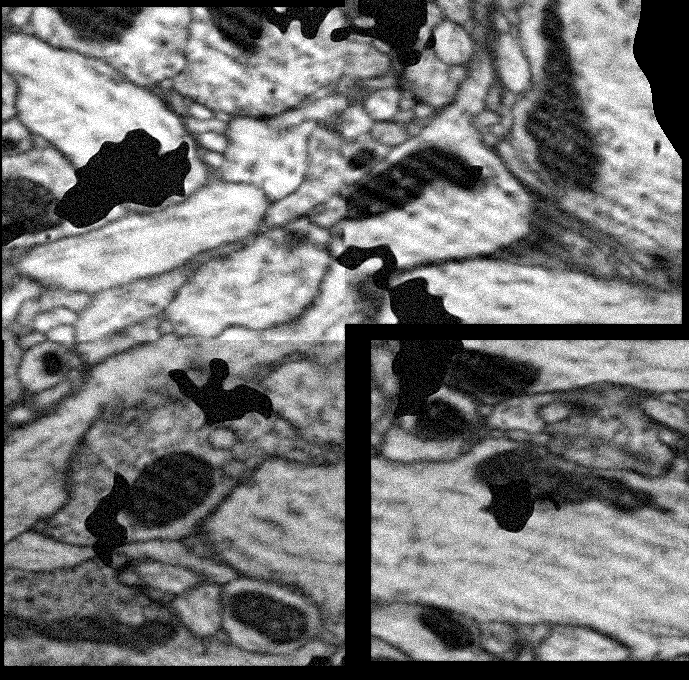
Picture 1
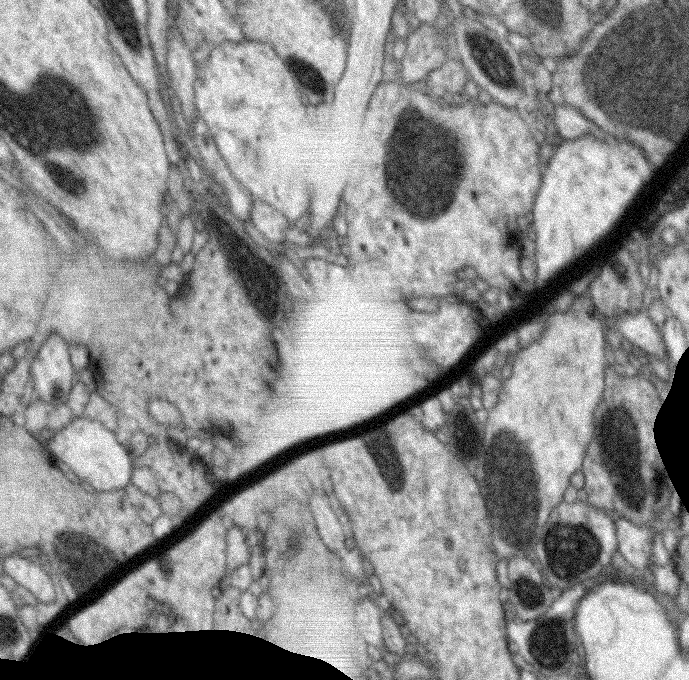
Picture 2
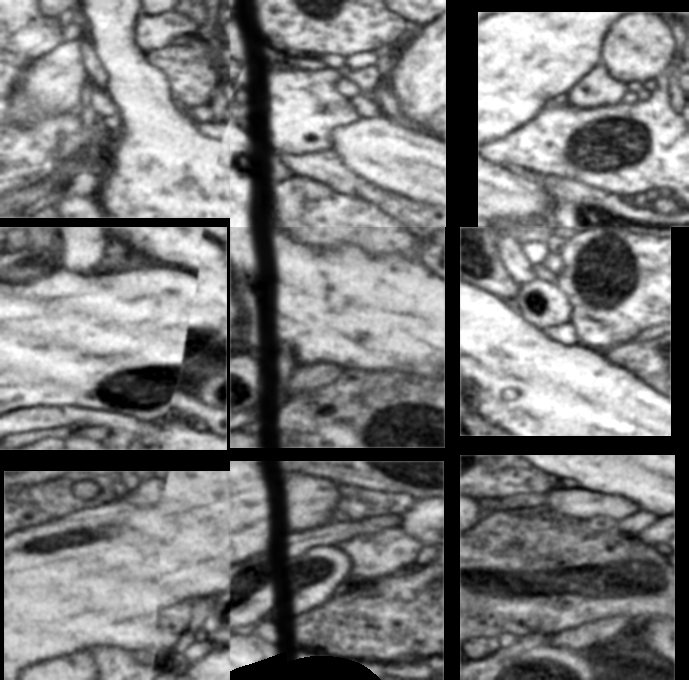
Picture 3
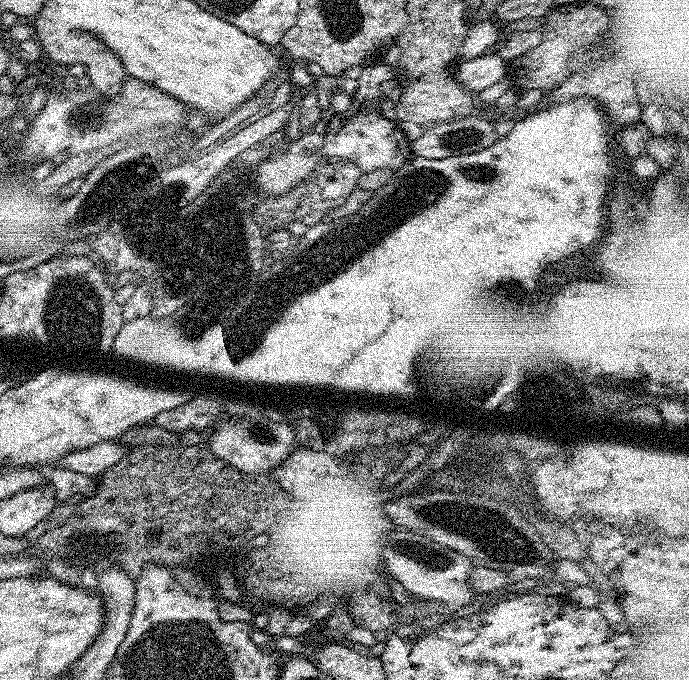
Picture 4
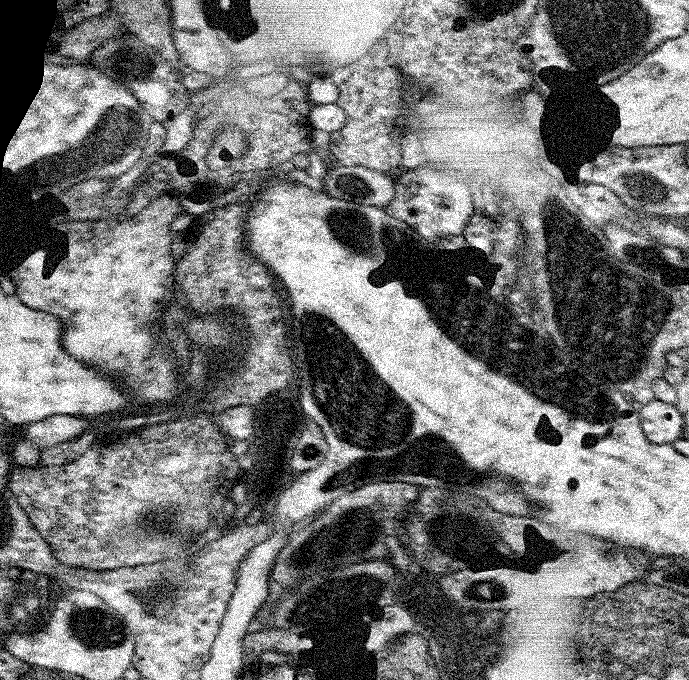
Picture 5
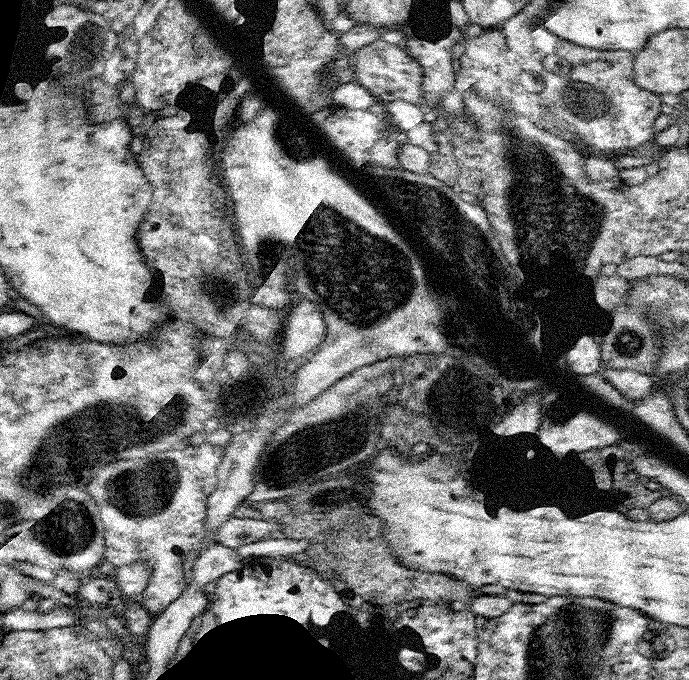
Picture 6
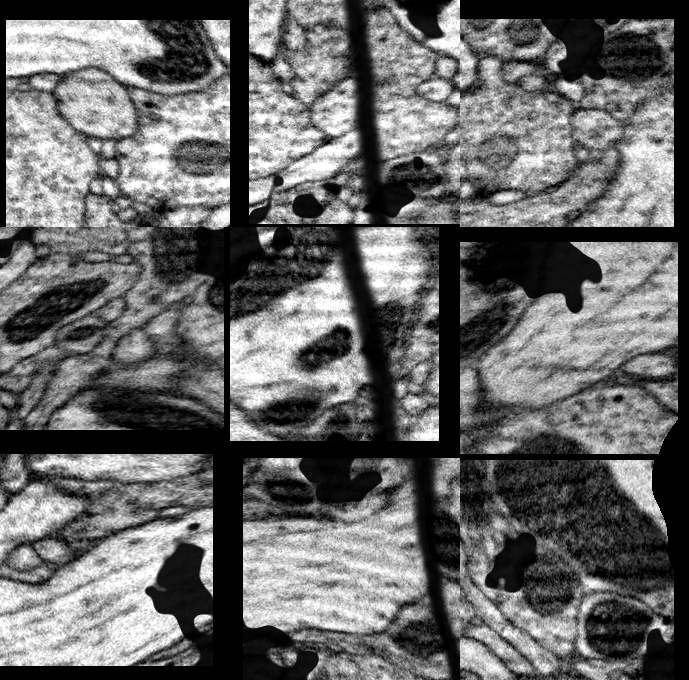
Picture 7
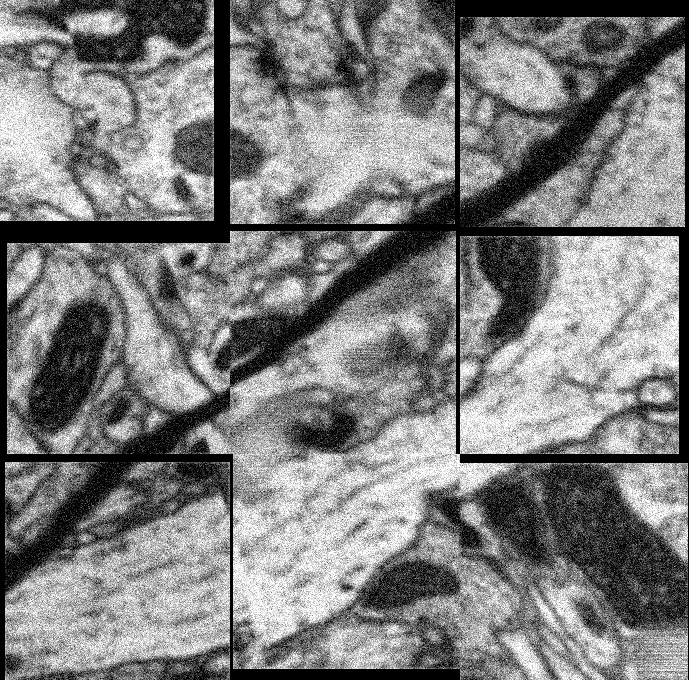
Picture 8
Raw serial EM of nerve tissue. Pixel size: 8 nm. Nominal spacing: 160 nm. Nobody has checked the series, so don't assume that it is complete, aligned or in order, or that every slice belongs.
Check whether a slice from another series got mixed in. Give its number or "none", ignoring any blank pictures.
2

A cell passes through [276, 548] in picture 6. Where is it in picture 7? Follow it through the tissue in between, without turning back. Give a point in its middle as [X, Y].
[477, 657]

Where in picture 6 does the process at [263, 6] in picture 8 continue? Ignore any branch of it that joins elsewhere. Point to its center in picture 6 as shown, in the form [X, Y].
[558, 230]

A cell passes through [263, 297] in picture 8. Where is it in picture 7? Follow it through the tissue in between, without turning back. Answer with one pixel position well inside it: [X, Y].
[333, 217]

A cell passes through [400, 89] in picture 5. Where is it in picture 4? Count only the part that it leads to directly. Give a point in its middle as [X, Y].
[427, 46]

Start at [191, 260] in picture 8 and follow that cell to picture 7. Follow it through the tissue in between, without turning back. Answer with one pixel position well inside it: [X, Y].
[323, 163]

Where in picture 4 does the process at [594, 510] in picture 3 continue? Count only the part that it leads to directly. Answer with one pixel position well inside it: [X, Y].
[94, 460]

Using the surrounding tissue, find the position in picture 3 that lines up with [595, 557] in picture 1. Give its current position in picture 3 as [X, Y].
[65, 599]

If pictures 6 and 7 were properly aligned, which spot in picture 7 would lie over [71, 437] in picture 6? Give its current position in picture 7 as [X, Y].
[583, 480]

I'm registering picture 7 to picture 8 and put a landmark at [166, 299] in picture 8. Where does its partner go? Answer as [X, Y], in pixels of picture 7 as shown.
[173, 261]

